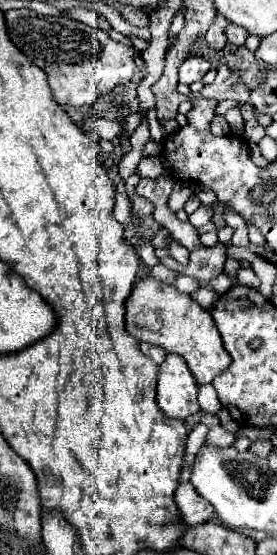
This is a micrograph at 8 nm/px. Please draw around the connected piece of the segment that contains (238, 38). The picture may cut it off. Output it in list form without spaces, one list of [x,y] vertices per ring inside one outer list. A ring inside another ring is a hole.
[[[230,24],[230,26],[228,26],[226,36],[228,36],[228,42],[232,42],[232,44],[236,44],[236,46],[244,46],[244,42],[246,42],[246,30],[242,30],[242,28],[236,26],[236,24]]]

